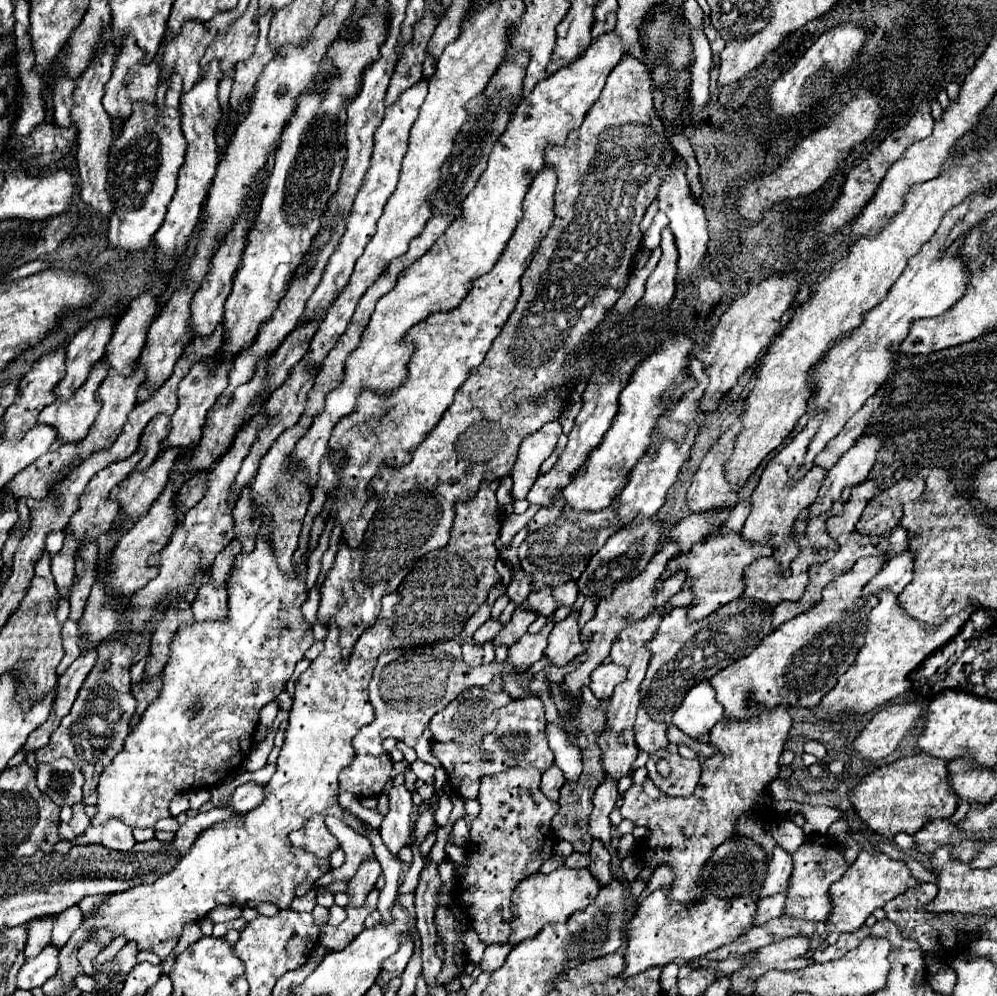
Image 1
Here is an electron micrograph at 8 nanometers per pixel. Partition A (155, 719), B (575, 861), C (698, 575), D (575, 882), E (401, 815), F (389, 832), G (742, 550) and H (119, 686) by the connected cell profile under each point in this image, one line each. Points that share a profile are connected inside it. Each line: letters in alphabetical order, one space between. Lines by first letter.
A
B
C G
D
E F
H

